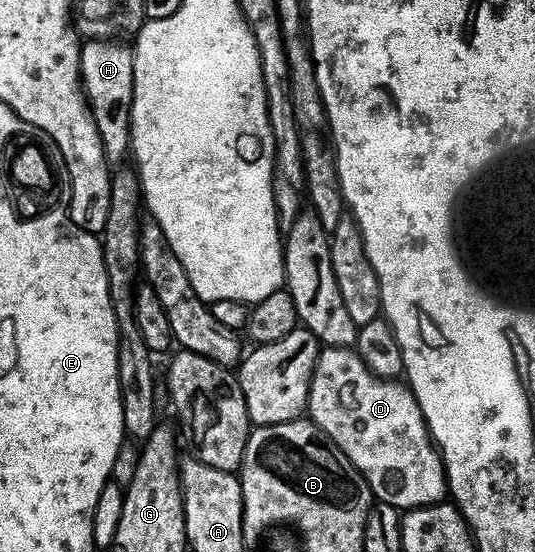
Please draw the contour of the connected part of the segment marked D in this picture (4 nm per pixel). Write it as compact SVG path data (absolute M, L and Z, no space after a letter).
M322 347L318 351L309 387L307 416L329 443L357 467L380 503L390 504L398 510L408 510L439 504L446 499L445 468L440 453L429 437L429 428L425 425L412 390L396 379L375 376L353 348Z

